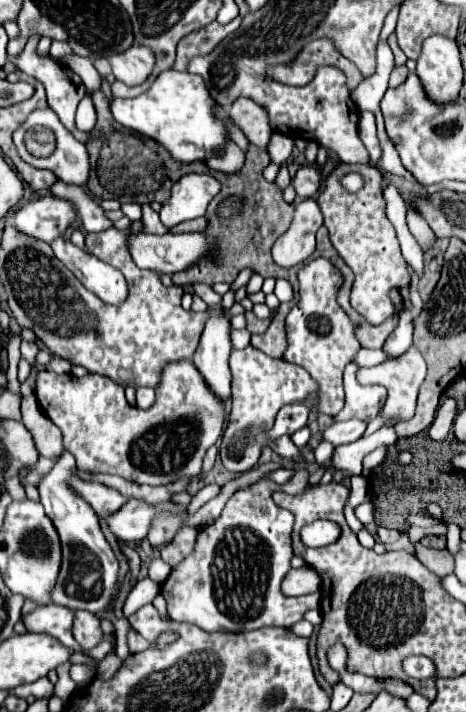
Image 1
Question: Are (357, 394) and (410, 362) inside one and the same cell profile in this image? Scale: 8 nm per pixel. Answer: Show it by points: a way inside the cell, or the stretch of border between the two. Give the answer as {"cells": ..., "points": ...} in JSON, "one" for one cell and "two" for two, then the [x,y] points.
{"cells":"two","points":[[359,368],[357,380],[360,385],[380,385],[388,390],[388,398],[384,407]]}

